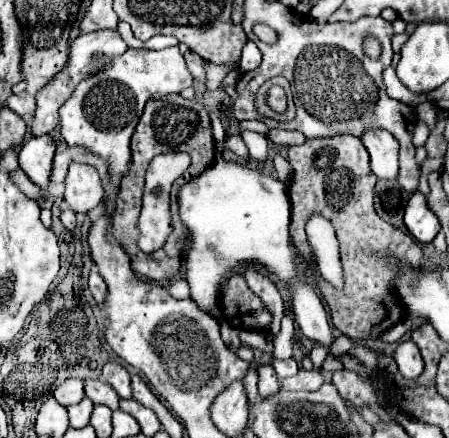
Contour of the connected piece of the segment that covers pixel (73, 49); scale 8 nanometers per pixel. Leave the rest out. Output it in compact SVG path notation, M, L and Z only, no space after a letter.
M96 31L96 33L88 33L88 35L76 37L70 43L68 65L64 65L64 69L60 73L56 73L56 77L52 77L52 81L48 81L48 85L44 85L44 89L40 89L40 93L36 93L38 109L36 109L36 117L34 117L34 123L32 123L32 135L46 135L46 133L50 133L60 123L60 119L58 119L60 105L72 95L76 85L84 77L90 77L92 71L106 69L112 63L112 57L118 57L126 49L128 49L128 45L122 41L118 31Z

